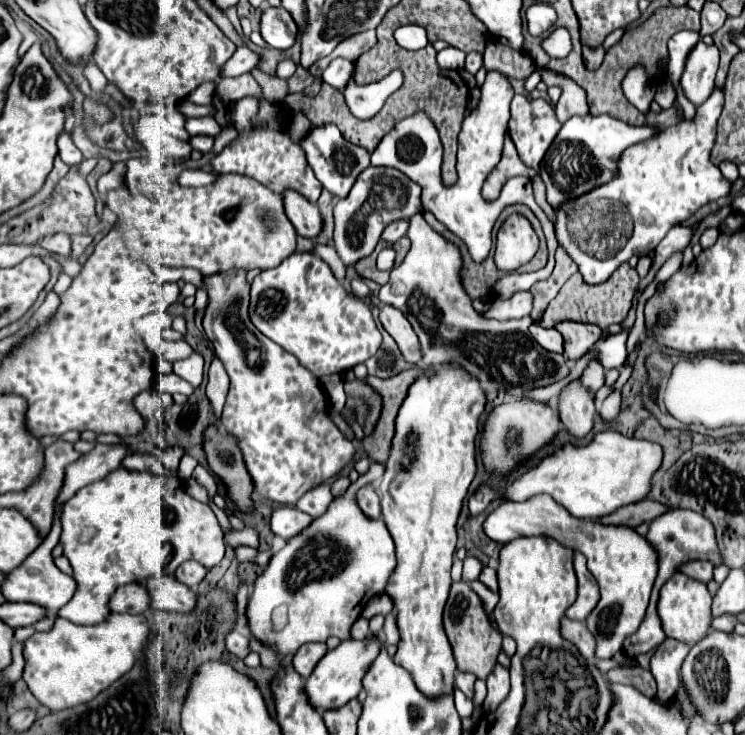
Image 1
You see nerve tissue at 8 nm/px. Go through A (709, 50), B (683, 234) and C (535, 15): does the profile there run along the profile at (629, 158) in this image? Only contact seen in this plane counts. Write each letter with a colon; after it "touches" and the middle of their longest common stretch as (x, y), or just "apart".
A: touches (707, 98)
B: touches (665, 235)
C: apart

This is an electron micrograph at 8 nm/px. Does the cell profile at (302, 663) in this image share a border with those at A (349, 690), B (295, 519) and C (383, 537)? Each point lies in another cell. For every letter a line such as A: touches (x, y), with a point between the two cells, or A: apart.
A: touches (315, 665)
B: apart
C: touches (308, 643)

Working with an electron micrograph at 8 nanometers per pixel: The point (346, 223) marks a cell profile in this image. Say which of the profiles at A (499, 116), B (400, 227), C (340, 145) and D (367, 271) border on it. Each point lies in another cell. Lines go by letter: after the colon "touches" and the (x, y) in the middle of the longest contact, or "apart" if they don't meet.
A: touches (407, 177)
B: touches (390, 223)
C: touches (353, 184)
D: touches (360, 259)

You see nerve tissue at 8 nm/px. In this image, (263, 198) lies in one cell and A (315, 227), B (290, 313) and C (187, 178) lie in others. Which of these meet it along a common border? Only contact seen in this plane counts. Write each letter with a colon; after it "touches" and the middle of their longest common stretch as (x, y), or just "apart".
A: touches (287, 215)
B: touches (280, 263)
C: touches (191, 186)

